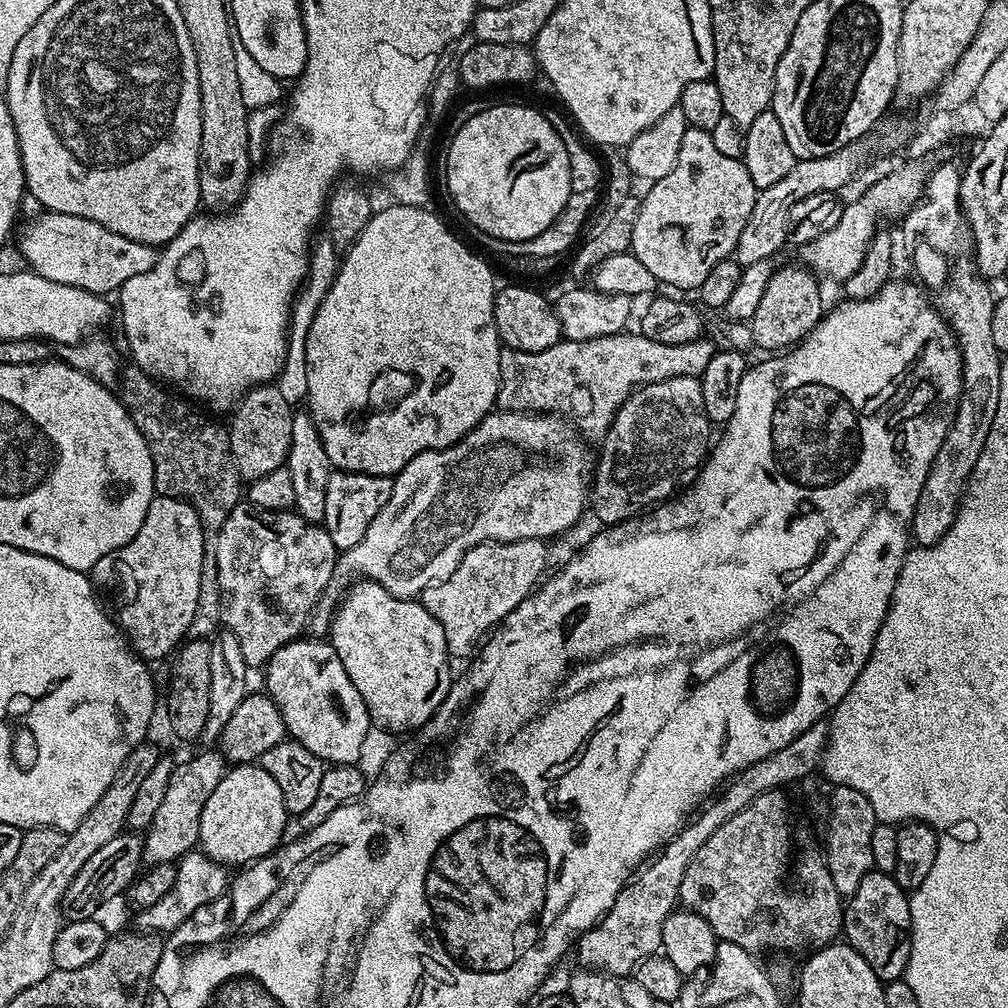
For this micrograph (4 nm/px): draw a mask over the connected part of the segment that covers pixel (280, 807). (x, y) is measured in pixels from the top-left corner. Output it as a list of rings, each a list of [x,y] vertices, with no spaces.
[[[259,763],[238,764],[225,771],[222,782],[214,786],[214,794],[210,794],[206,806],[202,806],[198,848],[219,864],[247,866],[281,847],[288,820],[290,814],[286,802],[282,802],[278,782],[274,782]]]

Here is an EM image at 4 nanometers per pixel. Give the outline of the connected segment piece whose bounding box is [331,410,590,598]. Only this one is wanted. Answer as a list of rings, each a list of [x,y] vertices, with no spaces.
[[[493,410],[488,413],[487,416],[482,418],[482,422],[477,426],[475,430],[473,430],[470,434],[466,434],[457,444],[450,445],[449,448],[440,448],[436,452],[423,452],[422,454],[418,454],[414,459],[406,465],[401,472],[397,472],[393,481],[392,481],[392,493],[390,494],[390,502],[386,502],[386,506],[382,506],[382,510],[378,510],[378,518],[374,518],[374,522],[370,522],[370,526],[366,530],[366,534],[362,538],[362,542],[358,542],[358,546],[354,546],[353,548],[343,549],[339,553],[338,559],[336,561],[336,569],[334,570],[334,574],[332,575],[332,583],[331,587],[333,589],[340,588],[339,590],[344,590],[349,587],[353,582],[361,579],[361,580],[373,580],[374,582],[378,582],[383,588],[386,590],[390,590],[390,594],[394,594],[395,596],[403,596],[405,598],[416,598],[419,597],[420,593],[424,591],[425,588],[429,588],[431,584],[436,584],[440,580],[445,580],[446,578],[450,578],[450,574],[454,574],[454,570],[460,565],[460,560],[464,557],[464,555],[469,552],[471,548],[474,546],[478,546],[479,544],[486,544],[489,542],[499,542],[501,544],[505,544],[506,542],[514,542],[515,540],[543,540],[547,541],[549,539],[548,536],[556,536],[559,532],[564,532],[567,528],[572,528],[576,523],[580,520],[580,515],[583,514],[584,508],[586,512],[586,505],[590,500],[590,462],[588,466],[588,452],[584,447],[586,447],[585,441],[581,439],[578,435],[577,429],[575,427],[571,428],[559,415],[556,414],[533,414],[530,412],[505,412],[503,410]]]

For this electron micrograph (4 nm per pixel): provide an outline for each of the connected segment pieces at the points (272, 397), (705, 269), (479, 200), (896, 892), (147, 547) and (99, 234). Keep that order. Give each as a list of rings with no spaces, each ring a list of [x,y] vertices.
[[[266,383],[248,389],[231,413],[232,424],[227,425],[232,461],[244,482],[265,477],[271,471],[283,467],[290,450],[290,426],[294,408],[288,405],[287,398],[278,389],[272,387],[276,386]]]
[[[691,126],[686,134],[682,134],[682,150],[678,150],[674,170],[670,170],[666,178],[651,181],[649,188],[652,189],[643,194],[640,201],[630,251],[661,285],[698,290],[710,269],[735,253],[739,235],[754,208],[758,189],[750,182],[743,159],[726,158],[726,154],[715,148],[711,132]]]
[[[495,104],[480,114],[475,114],[468,122],[457,132],[452,132],[450,138],[452,141],[448,144],[448,165],[445,166],[444,172],[448,175],[448,192],[452,195],[452,200],[456,203],[456,208],[465,217],[467,223],[478,226],[486,234],[493,235],[494,238],[504,240],[529,240],[538,234],[542,234],[542,230],[546,230],[546,226],[550,226],[558,218],[558,214],[562,214],[562,210],[566,206],[566,202],[573,192],[570,186],[570,158],[566,158],[566,146],[562,146],[562,138],[558,138],[558,134],[554,134],[554,126],[550,126],[547,115],[536,108],[527,108],[524,104]]]
[[[873,870],[866,874],[866,878],[862,878],[858,890],[854,890],[854,894],[846,900],[843,939],[854,950],[858,950],[862,958],[866,958],[870,970],[878,974],[881,982],[901,979],[908,965],[912,945],[908,898],[909,893],[898,886],[895,876]]]
[[[157,494],[150,502],[142,530],[126,546],[106,554],[92,567],[93,585],[108,591],[116,623],[130,637],[133,652],[145,662],[171,657],[189,635],[194,610],[198,610],[204,535],[200,515],[186,501]]]
[[[50,211],[43,215],[41,220],[25,226],[20,236],[20,252],[28,259],[27,267],[42,278],[50,278],[50,282],[109,294],[154,266],[158,252],[153,245],[122,238],[122,234],[114,234],[114,230],[106,230],[106,226],[98,226],[90,218]]]

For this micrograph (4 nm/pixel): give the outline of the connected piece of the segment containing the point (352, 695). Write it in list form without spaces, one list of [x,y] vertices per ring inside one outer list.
[[[324,638],[304,639],[291,640],[269,658],[262,669],[263,687],[278,706],[291,739],[329,765],[356,764],[370,729],[366,702],[350,682],[350,674],[346,674],[334,646]]]

